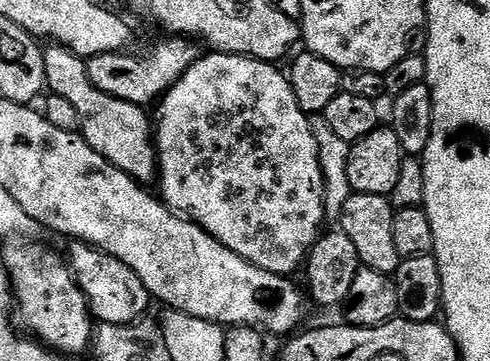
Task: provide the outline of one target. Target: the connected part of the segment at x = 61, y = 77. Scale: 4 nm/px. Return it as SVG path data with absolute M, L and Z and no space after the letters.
M48 46L43 52L43 60L50 94L65 97L65 101L70 101L73 109L77 109L83 140L136 183L154 184L157 179L157 152L153 142L152 116L150 119L140 104L121 101L109 93L98 91L89 81L86 62L69 48Z

